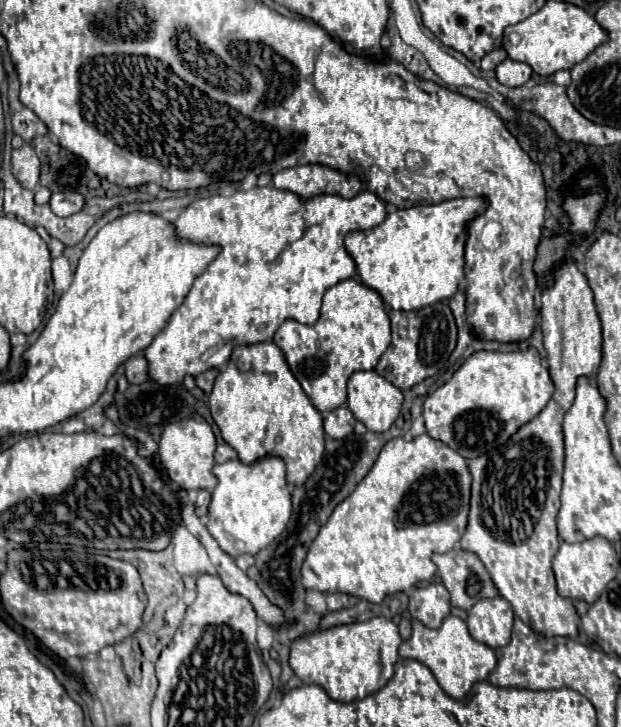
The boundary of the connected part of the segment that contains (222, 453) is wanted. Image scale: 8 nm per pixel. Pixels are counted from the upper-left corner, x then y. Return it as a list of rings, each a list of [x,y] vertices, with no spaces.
[[[227,444],[217,446],[217,450],[215,450],[215,462],[225,462],[225,460],[233,460],[233,458],[237,458],[237,452],[231,446],[227,446]]]

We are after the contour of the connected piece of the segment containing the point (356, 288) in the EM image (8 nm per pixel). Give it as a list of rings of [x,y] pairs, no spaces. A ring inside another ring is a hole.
[[[349,278],[325,292],[321,316],[313,326],[285,320],[275,332],[273,342],[285,354],[289,370],[299,380],[313,406],[321,414],[327,414],[347,402],[347,380],[353,372],[375,368],[377,360],[391,344],[391,328],[381,296]]]

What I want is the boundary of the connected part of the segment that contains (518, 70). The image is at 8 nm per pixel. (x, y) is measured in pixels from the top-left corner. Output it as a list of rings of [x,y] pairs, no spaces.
[[[507,58],[505,62],[501,62],[495,68],[495,74],[497,74],[497,80],[501,84],[505,84],[509,88],[515,88],[515,86],[523,86],[531,78],[533,70],[525,62],[515,62],[515,60],[509,60]]]

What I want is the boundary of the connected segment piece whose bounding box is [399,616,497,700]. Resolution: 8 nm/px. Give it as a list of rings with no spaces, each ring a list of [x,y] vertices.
[[[447,616],[443,624],[435,630],[423,626],[421,622],[413,622],[413,634],[401,644],[399,654],[401,658],[423,662],[435,674],[441,688],[455,700],[461,700],[475,682],[487,680],[497,664],[495,652],[489,646],[473,640],[467,632],[467,624],[457,616]]]

